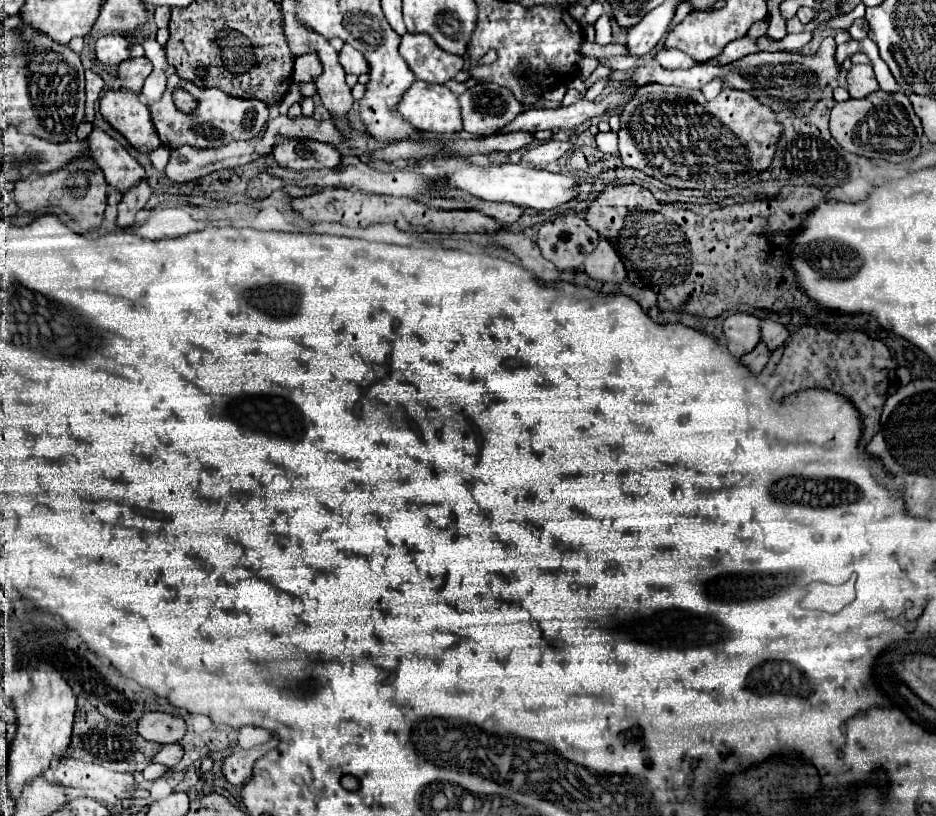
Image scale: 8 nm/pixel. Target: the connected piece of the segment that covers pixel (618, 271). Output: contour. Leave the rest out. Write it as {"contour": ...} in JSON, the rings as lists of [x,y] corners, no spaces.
{"contour":[[[602,238],[598,246],[588,254],[584,262],[584,270],[590,278],[600,282],[624,282],[626,280],[626,268],[612,248],[610,240]]]}

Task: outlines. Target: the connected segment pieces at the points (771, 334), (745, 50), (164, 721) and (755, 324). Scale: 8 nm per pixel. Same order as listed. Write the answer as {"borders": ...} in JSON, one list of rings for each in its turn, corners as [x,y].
{"borders":[[[[774,320],[762,322],[762,340],[768,344],[770,350],[776,350],[778,346],[782,346],[786,338],[788,338],[788,330],[784,324],[774,322]]],[[[744,36],[744,38],[740,38],[740,40],[734,40],[734,42],[730,42],[726,48],[724,48],[724,52],[718,56],[718,58],[714,58],[714,60],[710,60],[710,64],[728,64],[728,62],[732,62],[732,60],[740,60],[740,58],[744,58],[744,56],[748,56],[748,54],[754,54],[756,50],[758,50],[758,46],[756,46],[758,42],[756,42],[756,38],[750,38],[750,36]]],[[[146,712],[138,722],[138,734],[156,744],[176,744],[186,734],[186,722],[180,716],[164,712]]],[[[736,312],[724,320],[724,336],[728,342],[742,344],[750,352],[760,342],[760,318],[746,312]]]]}

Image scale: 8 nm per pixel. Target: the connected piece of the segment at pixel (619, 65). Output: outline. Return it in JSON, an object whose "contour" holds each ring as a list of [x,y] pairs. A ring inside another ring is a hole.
{"contour":[[[612,56],[612,58],[600,58],[598,62],[600,62],[600,66],[606,66],[610,70],[622,70],[622,72],[626,72],[626,70],[632,70],[634,66],[638,66],[640,58],[632,58],[632,56]]]}

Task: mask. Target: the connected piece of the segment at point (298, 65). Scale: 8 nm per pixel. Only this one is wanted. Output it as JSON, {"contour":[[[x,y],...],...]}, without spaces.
{"contour":[[[304,54],[304,56],[298,56],[294,60],[294,82],[312,82],[320,76],[322,72],[322,64],[320,60],[316,58],[316,54]]]}

